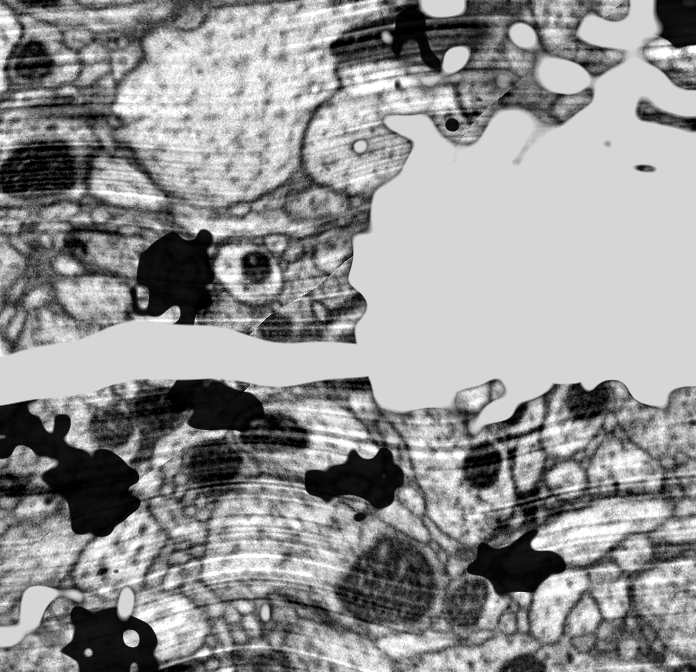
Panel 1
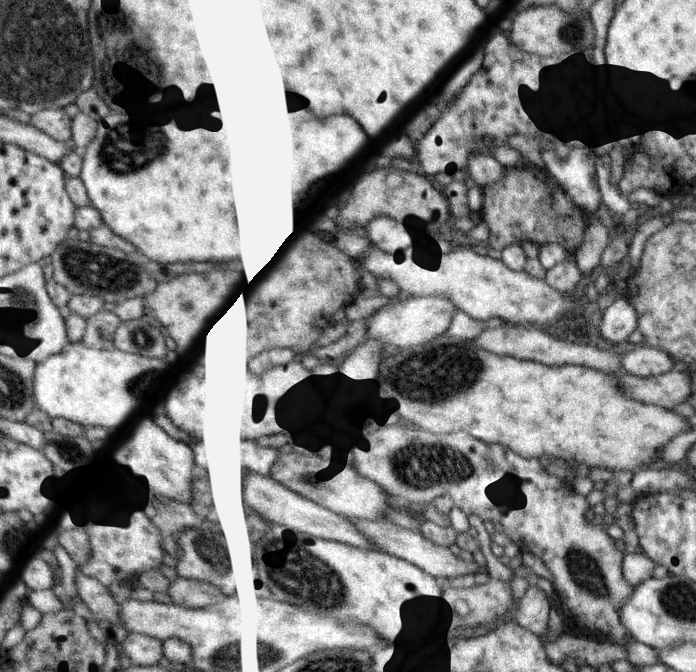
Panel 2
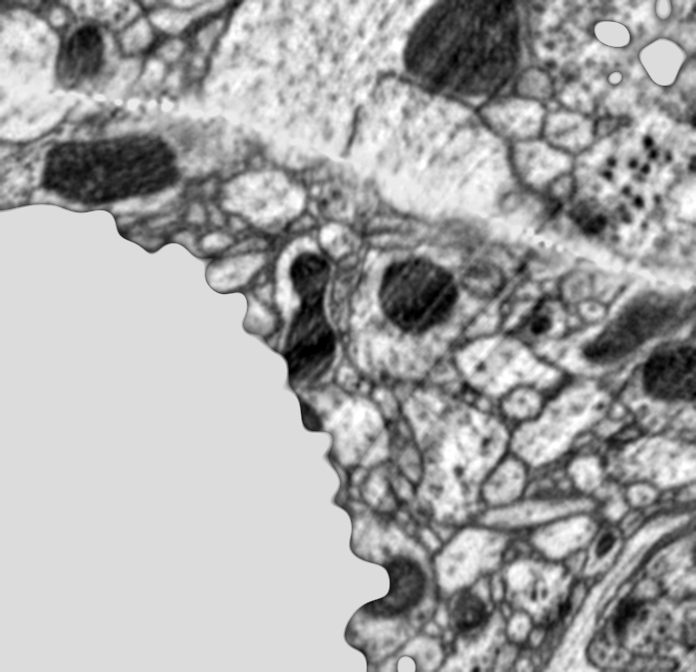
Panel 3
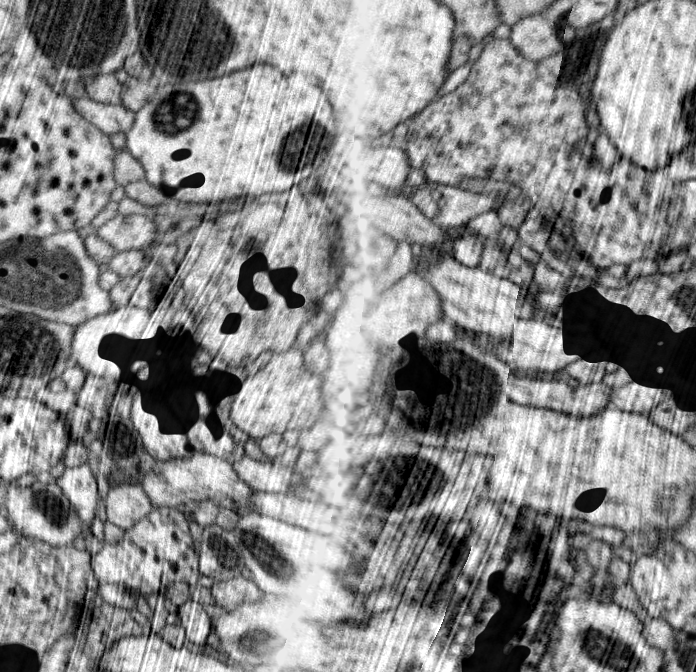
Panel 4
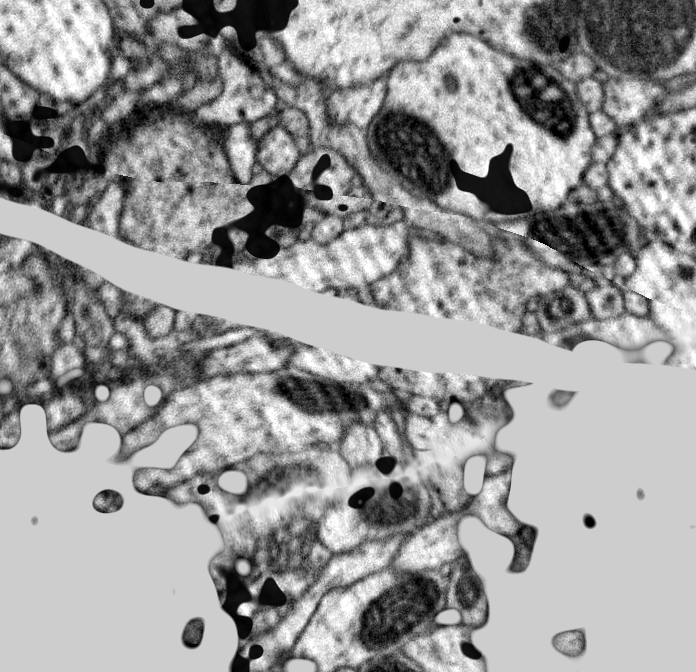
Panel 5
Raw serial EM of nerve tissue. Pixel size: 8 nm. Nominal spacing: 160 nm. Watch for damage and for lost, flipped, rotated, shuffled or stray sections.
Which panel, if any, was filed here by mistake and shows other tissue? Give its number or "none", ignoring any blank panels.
none

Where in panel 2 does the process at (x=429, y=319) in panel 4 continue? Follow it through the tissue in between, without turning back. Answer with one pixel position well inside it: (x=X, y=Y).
(x=417, y=321)

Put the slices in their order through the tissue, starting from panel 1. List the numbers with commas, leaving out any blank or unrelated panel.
1, 3, 4, 2, 5

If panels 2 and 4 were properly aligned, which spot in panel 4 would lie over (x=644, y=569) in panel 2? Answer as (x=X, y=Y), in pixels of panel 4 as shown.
(x=649, y=625)

